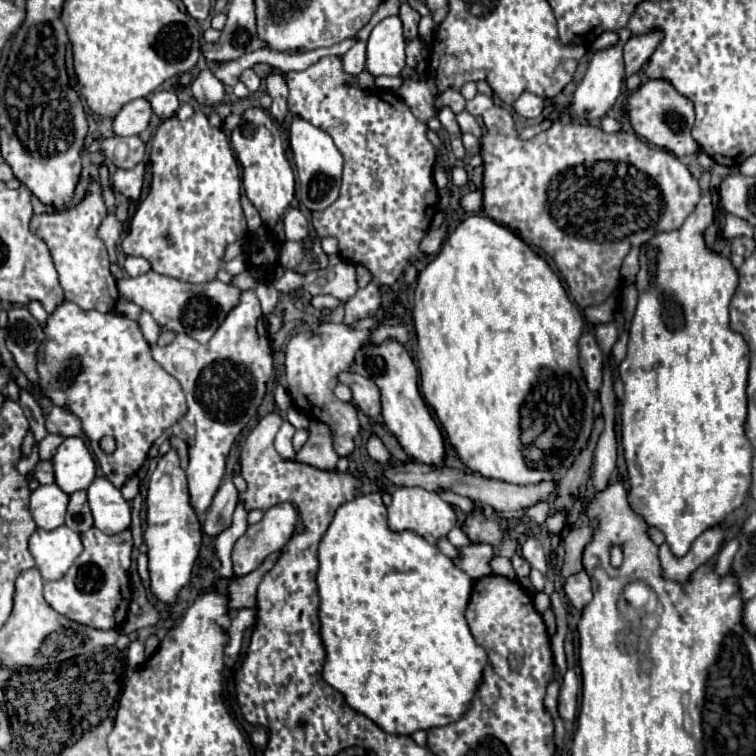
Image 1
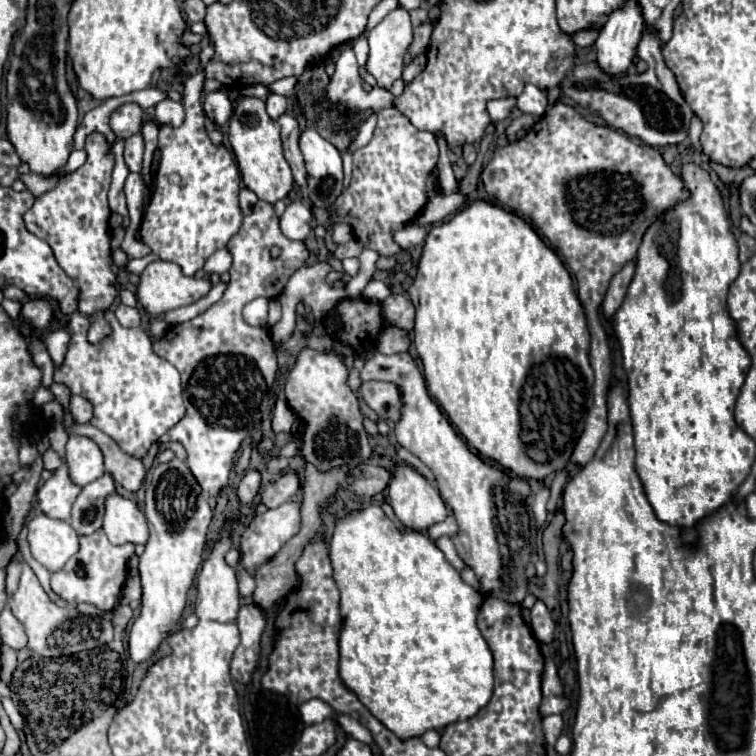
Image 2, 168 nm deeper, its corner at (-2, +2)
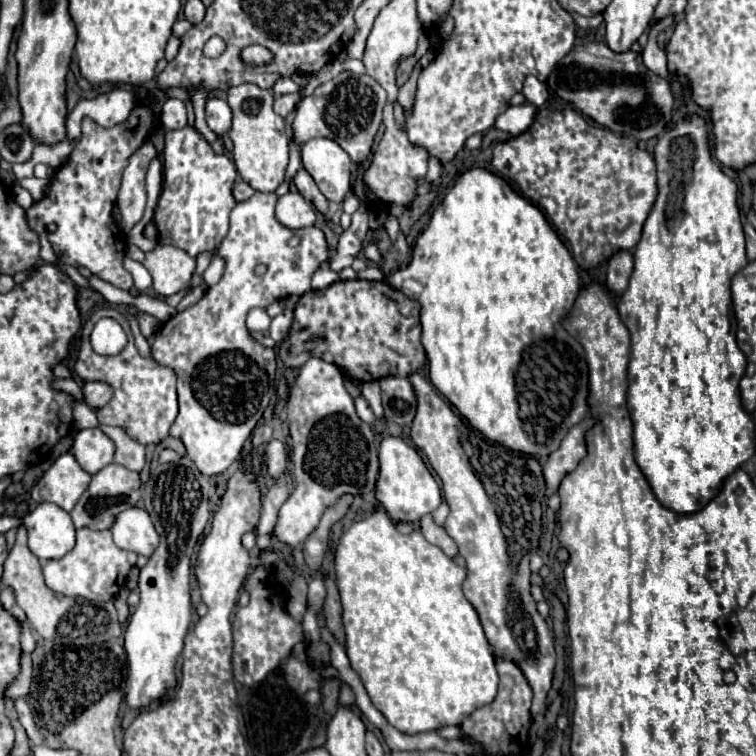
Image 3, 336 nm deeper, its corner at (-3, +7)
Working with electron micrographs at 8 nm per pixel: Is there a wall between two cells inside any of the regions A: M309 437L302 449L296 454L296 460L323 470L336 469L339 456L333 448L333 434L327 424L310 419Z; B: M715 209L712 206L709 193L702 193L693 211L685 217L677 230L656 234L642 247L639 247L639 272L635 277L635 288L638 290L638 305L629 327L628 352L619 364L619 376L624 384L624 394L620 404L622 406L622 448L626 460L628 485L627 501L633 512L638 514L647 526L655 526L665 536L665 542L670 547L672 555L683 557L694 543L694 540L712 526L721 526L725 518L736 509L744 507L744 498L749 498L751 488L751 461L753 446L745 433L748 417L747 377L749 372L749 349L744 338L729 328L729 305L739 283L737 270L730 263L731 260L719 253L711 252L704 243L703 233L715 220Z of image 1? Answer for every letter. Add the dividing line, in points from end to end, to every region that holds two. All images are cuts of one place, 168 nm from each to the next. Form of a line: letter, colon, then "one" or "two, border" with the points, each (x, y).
A: one
B: one

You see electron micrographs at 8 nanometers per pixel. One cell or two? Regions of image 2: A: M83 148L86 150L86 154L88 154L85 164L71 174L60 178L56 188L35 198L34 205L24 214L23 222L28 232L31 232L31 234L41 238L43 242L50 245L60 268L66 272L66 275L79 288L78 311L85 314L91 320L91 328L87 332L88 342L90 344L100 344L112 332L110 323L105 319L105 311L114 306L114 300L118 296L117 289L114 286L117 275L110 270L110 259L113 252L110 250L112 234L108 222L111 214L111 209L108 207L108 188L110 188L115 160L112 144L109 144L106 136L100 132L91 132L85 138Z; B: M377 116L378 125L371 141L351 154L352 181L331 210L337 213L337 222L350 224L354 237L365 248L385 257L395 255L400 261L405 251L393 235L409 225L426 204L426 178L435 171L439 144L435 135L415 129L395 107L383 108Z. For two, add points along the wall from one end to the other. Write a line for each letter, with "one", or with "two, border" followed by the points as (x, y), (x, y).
A: one
B: one

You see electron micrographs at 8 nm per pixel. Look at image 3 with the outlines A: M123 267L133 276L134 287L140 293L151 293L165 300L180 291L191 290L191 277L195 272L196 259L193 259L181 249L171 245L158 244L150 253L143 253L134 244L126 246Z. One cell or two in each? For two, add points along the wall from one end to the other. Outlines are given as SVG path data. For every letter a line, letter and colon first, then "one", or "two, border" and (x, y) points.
A: two, border (125, 256), (129, 256), (142, 264), (151, 277), (151, 290)

